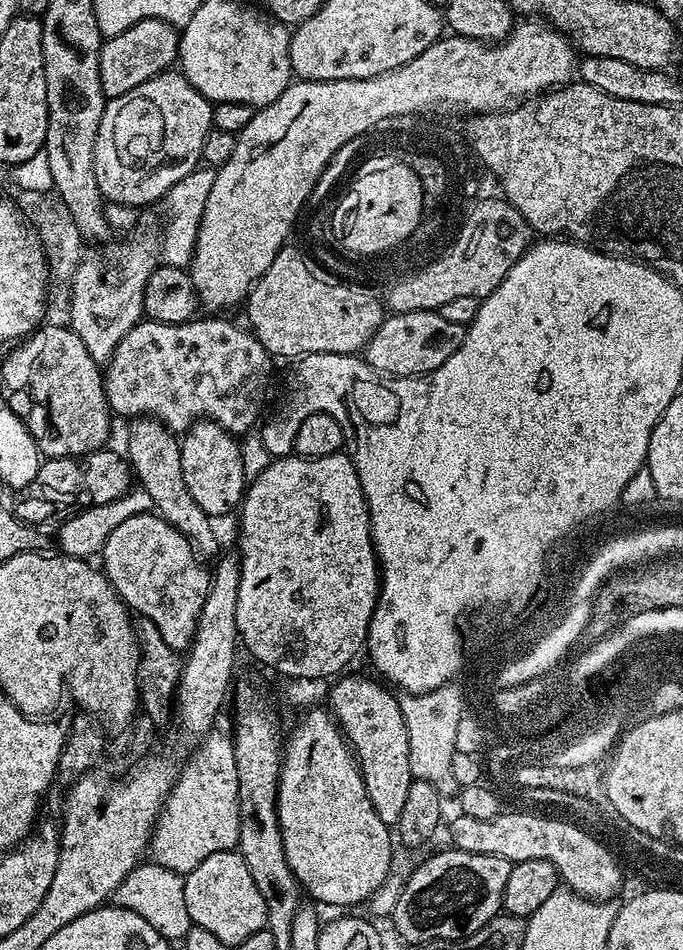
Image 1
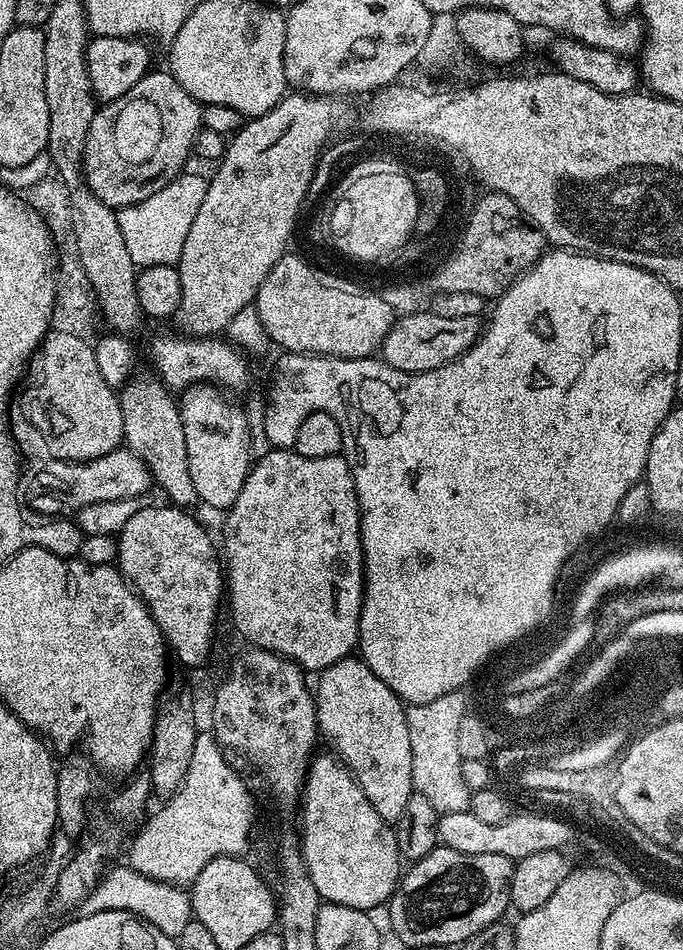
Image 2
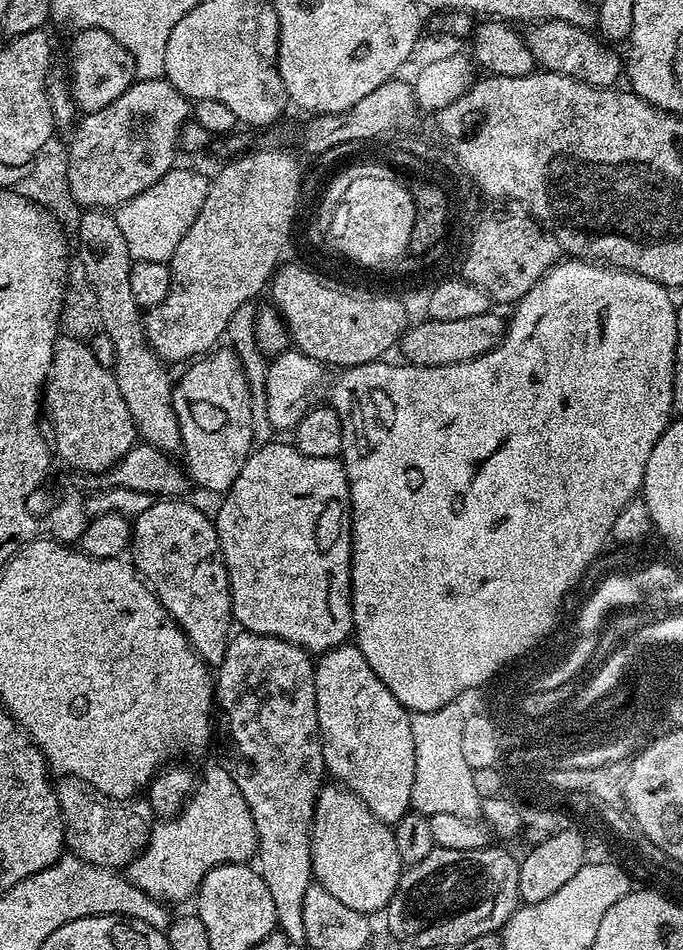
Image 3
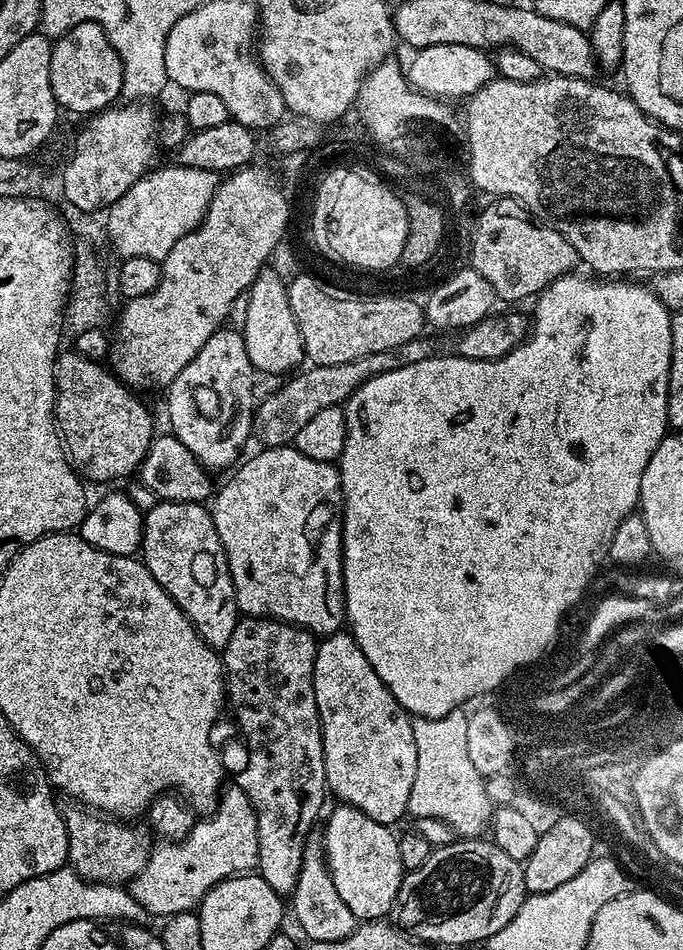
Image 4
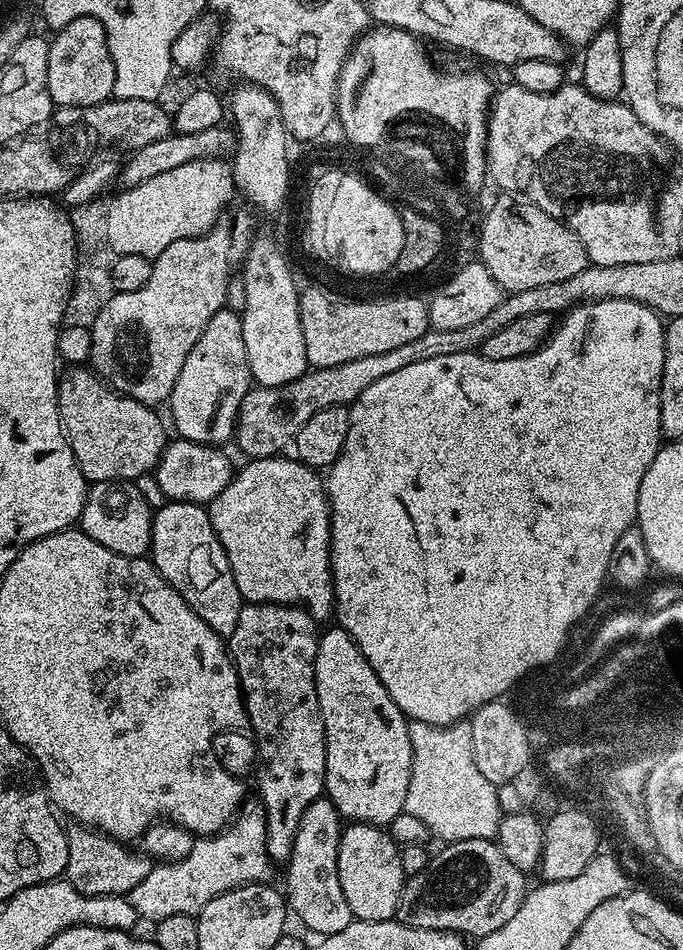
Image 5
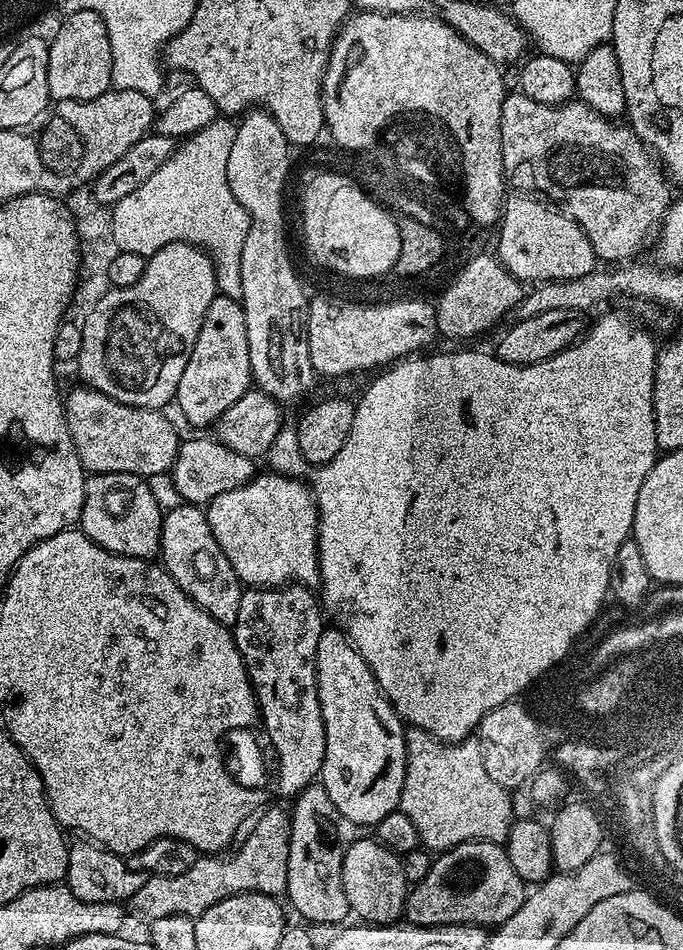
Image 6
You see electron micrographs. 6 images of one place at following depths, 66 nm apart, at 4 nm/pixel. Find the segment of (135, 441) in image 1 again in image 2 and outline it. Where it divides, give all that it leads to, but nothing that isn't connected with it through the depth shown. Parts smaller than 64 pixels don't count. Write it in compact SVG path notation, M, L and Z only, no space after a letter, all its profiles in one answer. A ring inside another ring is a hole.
M129 379L119 393L124 444L146 464L155 487L160 487L175 507L191 509L197 498L194 482L190 482L190 458L186 458L186 434L182 430L180 405L159 379L136 379Z

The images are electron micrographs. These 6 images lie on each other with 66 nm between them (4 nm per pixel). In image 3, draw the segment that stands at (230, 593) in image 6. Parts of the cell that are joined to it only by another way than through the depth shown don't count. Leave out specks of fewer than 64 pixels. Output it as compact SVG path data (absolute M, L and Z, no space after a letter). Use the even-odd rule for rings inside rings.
M160 498L134 518L130 560L144 577L149 588L162 602L170 618L184 631L192 649L210 666L218 666L226 658L228 642L234 632L232 595L220 539L213 517L200 508L187 504L184 498Z

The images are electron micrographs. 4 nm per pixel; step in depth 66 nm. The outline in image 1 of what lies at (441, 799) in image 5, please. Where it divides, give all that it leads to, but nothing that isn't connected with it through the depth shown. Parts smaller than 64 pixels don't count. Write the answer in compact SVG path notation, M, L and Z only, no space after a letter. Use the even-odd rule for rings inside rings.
M459 683L438 686L438 690L417 696L404 694L399 697L402 718L406 722L406 738L410 742L410 770L413 777L430 782L442 794L455 793L457 784L453 773L453 759L458 751L456 739L462 735L460 723L466 715L464 692Z

